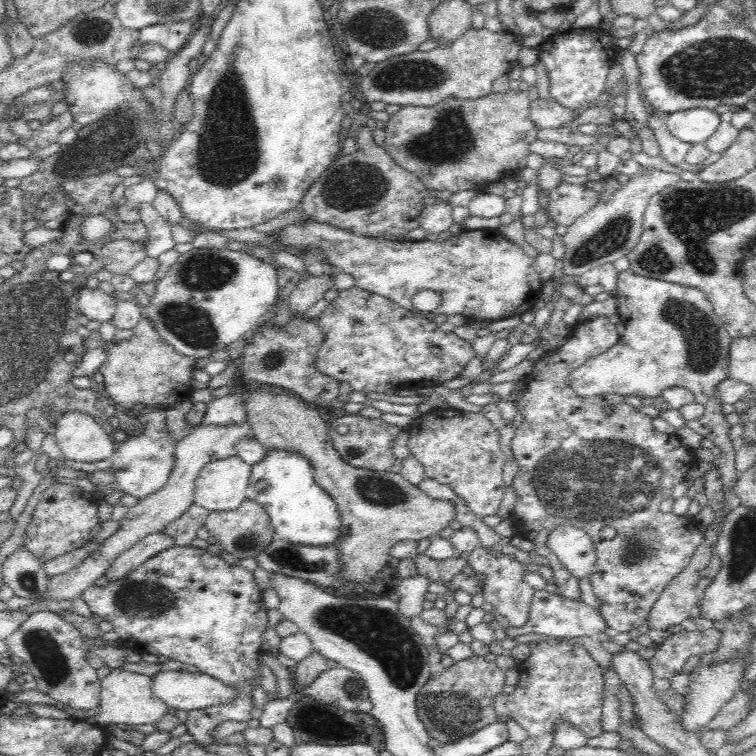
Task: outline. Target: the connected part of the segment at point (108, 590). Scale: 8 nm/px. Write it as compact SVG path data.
M178 546L163 550L138 565L128 574L114 579L108 586L94 586L82 594L82 600L98 621L107 620L119 636L119 643L139 654L156 654L182 664L191 664L198 672L220 679L236 691L234 698L226 705L208 706L188 712L186 727L196 743L213 742L210 732L224 721L247 724L254 710L252 699L253 682L260 685L260 670L263 632L268 627L268 609L263 604L263 590L255 582L254 575L239 563L228 563L218 555L210 554L197 546Z

